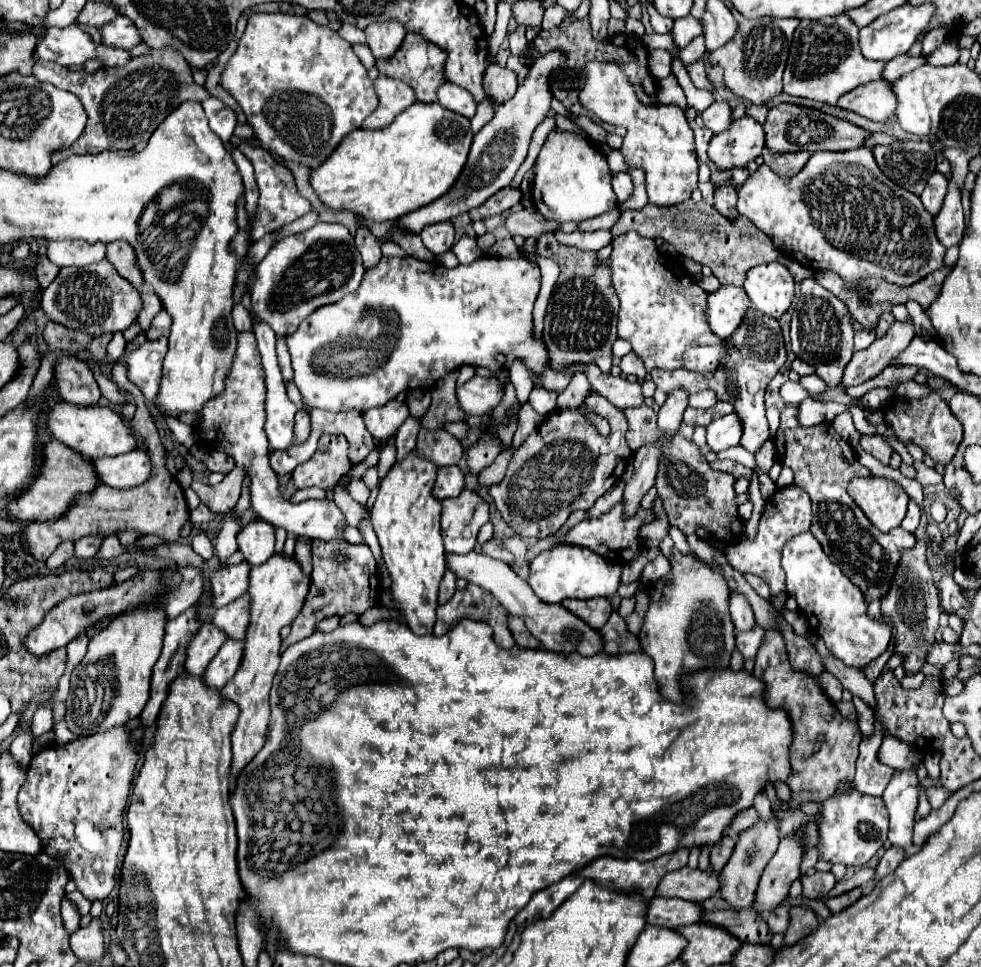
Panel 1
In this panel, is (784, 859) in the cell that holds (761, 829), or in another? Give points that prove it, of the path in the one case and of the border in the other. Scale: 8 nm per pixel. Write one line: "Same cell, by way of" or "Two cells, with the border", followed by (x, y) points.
Two cells, with the border (752, 908), (760, 877), (766, 865), (778, 850), (781, 840)

